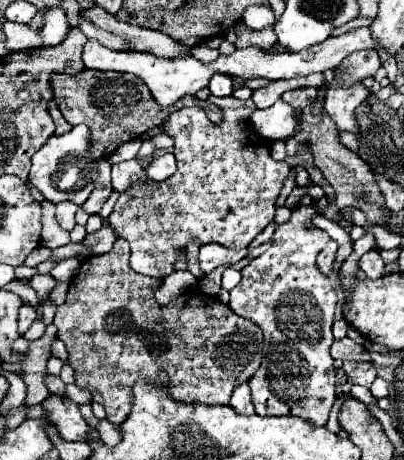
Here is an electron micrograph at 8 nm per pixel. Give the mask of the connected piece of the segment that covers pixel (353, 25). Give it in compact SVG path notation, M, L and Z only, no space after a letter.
M356 18L355 20L352 20L351 22L348 22L347 24L344 24L343 26L337 27L333 30L331 33L332 36L339 36L343 33L346 33L352 29L356 29L363 26L370 26L372 24L374 19L369 18Z

